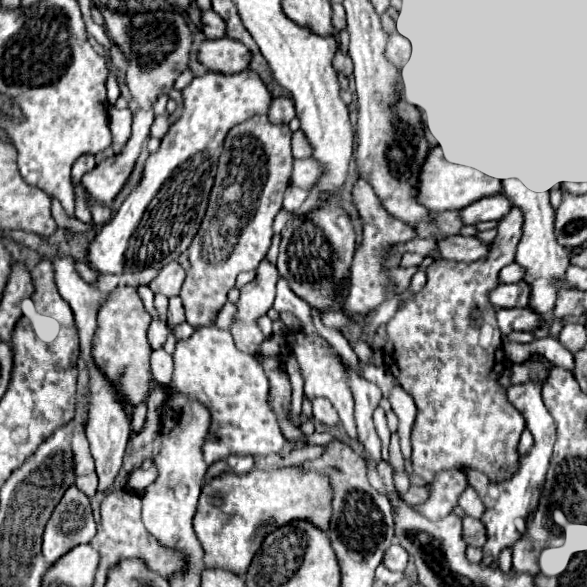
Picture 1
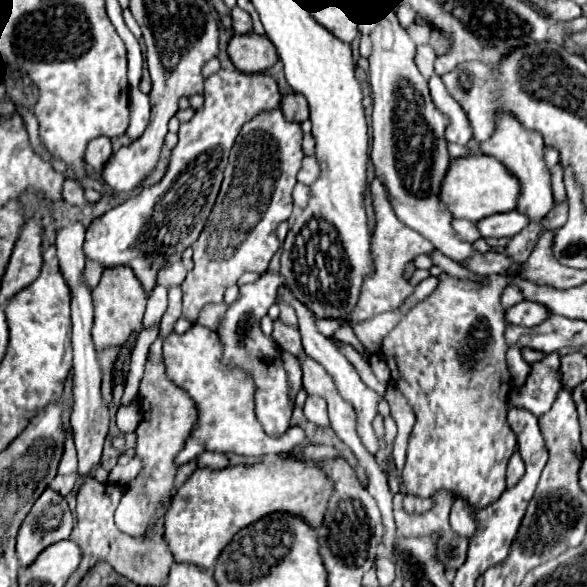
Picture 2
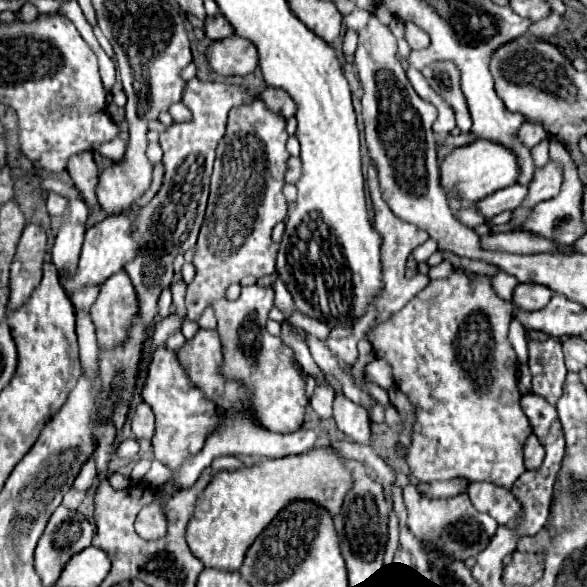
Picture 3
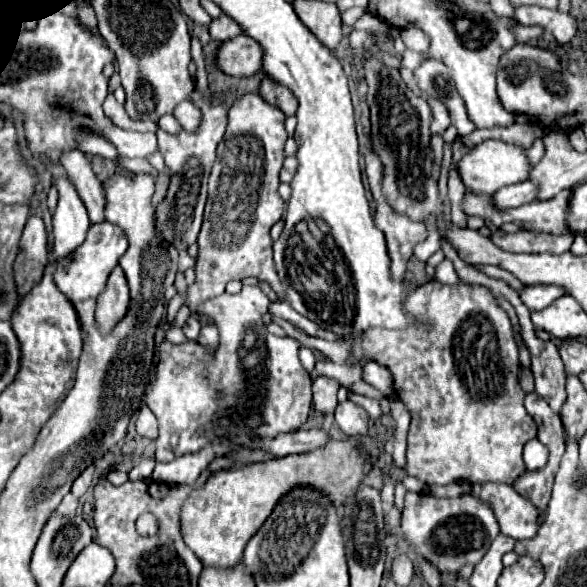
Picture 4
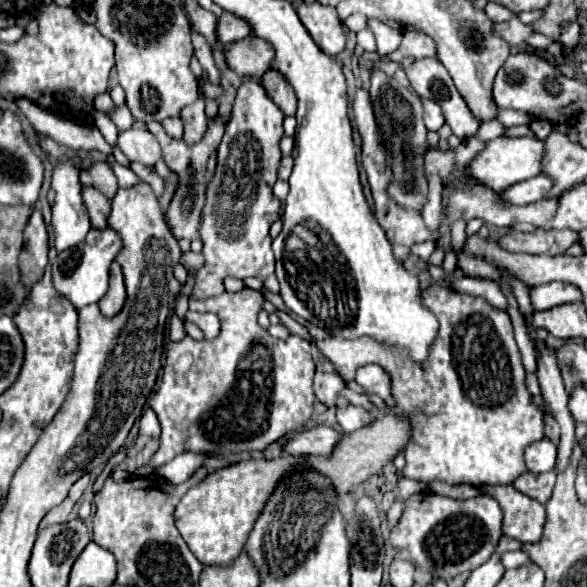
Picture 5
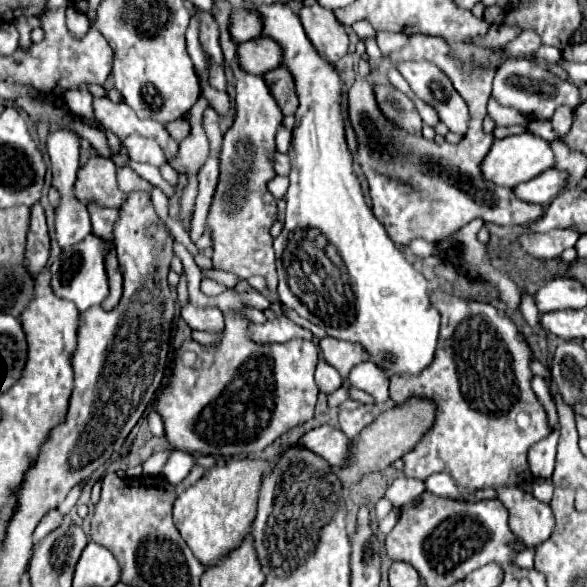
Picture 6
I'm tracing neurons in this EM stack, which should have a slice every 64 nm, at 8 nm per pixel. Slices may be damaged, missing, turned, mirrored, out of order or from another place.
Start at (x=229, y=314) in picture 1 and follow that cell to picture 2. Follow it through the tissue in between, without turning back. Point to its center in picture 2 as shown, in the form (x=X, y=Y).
(x=209, y=317)

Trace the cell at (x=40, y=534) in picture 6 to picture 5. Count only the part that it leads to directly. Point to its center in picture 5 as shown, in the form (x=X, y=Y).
(x=59, y=515)

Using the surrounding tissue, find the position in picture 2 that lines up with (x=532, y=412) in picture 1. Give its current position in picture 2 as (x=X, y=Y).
(x=524, y=435)

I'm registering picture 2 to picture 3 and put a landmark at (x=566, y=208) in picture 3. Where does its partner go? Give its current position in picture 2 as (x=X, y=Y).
(x=574, y=236)

